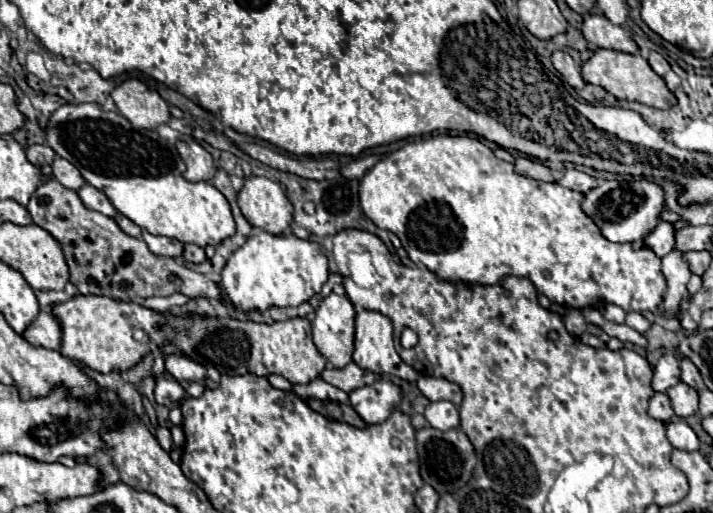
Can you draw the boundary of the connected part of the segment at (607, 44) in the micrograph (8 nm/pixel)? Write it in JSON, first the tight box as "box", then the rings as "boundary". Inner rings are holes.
{"box":[582,14,638,54],"boundary":[[[584,14],[582,34],[588,42],[600,48],[612,48],[628,54],[638,54],[638,46],[632,40],[632,34],[622,26],[614,26],[606,16]]]}

